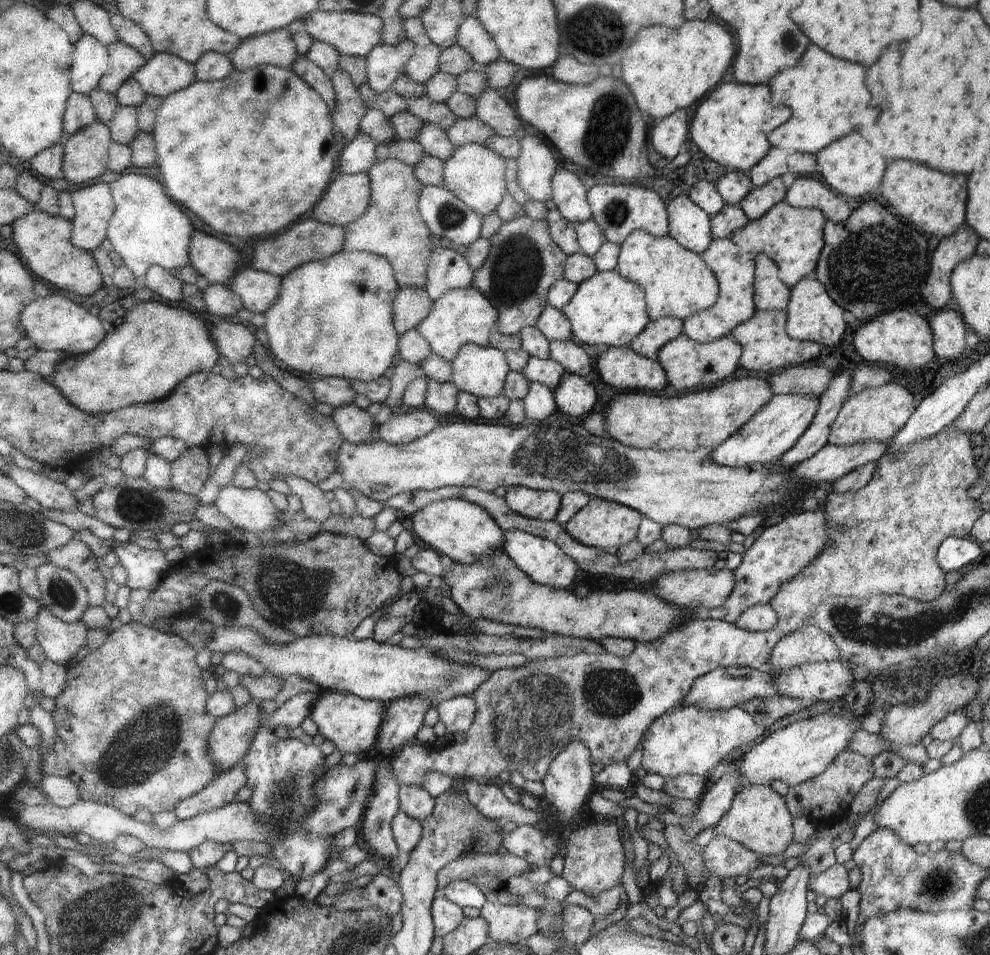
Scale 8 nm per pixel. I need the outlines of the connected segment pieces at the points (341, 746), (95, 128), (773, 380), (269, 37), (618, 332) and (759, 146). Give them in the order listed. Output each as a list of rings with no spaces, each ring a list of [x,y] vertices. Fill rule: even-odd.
[[[321,691],[309,710],[309,717],[316,723],[317,732],[325,740],[334,743],[341,753],[352,752],[360,757],[377,742],[378,730],[382,728],[382,718],[385,717],[384,706],[376,700],[358,698],[356,695],[338,691]]]
[[[96,120],[63,139],[63,178],[72,184],[84,184],[105,173],[113,139],[108,127]]]
[[[813,364],[796,365],[783,368],[780,372],[772,373],[767,382],[774,395],[779,394],[810,394],[825,393],[831,378],[835,373],[824,367]]]
[[[286,27],[243,39],[229,56],[235,68],[241,70],[260,65],[292,68],[300,58],[292,32]]]
[[[618,270],[596,271],[590,278],[580,281],[574,296],[562,312],[571,324],[572,336],[580,344],[604,344],[609,347],[626,347],[651,322],[646,292],[636,282],[629,281]]]
[[[724,82],[708,100],[702,100],[692,118],[690,138],[710,160],[729,169],[747,173],[769,151],[771,141],[766,134],[790,118],[790,110],[770,104],[768,86],[752,86],[738,82]]]

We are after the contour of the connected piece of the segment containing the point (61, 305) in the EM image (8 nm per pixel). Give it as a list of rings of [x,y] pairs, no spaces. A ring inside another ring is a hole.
[[[56,295],[40,297],[34,303],[26,304],[22,312],[22,323],[26,335],[34,342],[37,349],[63,352],[70,357],[77,357],[94,350],[106,336],[98,314],[94,316],[76,302],[72,304],[72,300]]]

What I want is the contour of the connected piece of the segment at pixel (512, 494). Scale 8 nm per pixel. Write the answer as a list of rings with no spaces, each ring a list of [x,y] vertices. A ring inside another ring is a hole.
[[[509,487],[505,500],[507,505],[519,515],[541,521],[557,520],[562,506],[560,493],[526,487]]]

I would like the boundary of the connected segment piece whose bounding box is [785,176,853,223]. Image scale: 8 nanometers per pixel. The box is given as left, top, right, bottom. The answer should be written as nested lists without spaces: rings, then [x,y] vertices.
[[[796,176],[792,186],[786,191],[785,200],[796,207],[812,207],[826,214],[828,221],[843,223],[848,219],[852,208],[832,192],[826,183],[822,184],[810,176]]]

